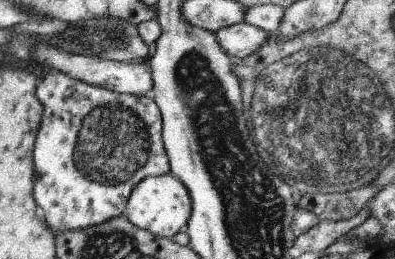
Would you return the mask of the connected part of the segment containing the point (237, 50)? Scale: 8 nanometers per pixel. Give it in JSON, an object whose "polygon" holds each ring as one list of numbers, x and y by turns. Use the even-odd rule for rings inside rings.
{"polygon":[[246,22,220,28,215,34,220,47,231,57,234,64,257,52,270,35,266,30]]}

